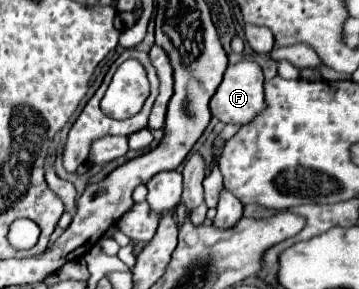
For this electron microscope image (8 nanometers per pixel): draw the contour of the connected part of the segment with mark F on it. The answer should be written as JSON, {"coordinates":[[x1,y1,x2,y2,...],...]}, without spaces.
{"coordinates":[[243,60,243,62,227,66,223,82,217,88,217,92,213,94,209,108,211,108,211,114,225,124,229,124,229,122,237,122,237,124,251,122,265,108,263,72,261,72,259,64,251,62,251,60]]}

